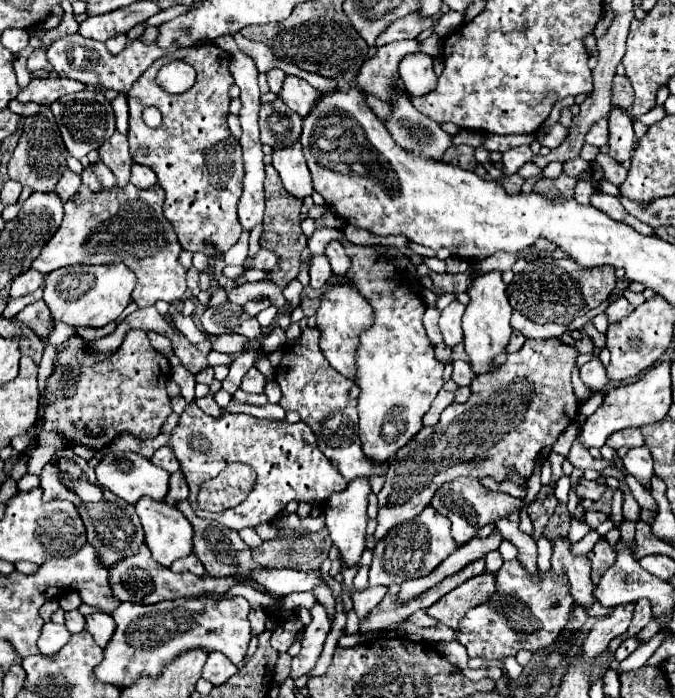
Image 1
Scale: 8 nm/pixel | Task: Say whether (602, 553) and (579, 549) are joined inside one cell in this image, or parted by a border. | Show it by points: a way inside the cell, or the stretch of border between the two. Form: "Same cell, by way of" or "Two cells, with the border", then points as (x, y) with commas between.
Two cells, with the border (588, 556), (588, 554), (590, 554), (590, 552), (593, 550), (593, 547), (600, 540), (603, 539)

